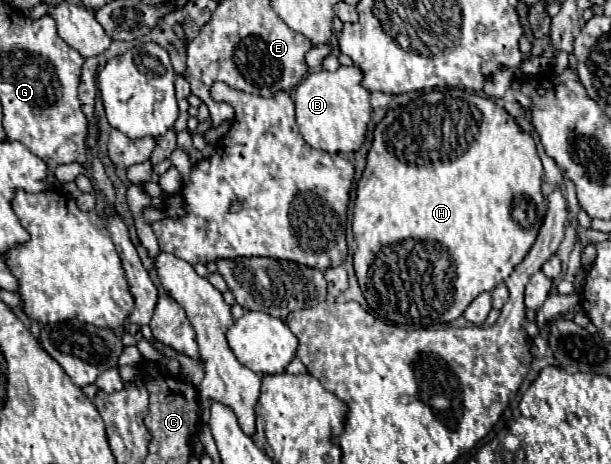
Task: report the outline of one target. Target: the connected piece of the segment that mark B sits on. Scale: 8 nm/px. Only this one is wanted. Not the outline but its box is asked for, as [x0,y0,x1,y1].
[293,66,371,154]

